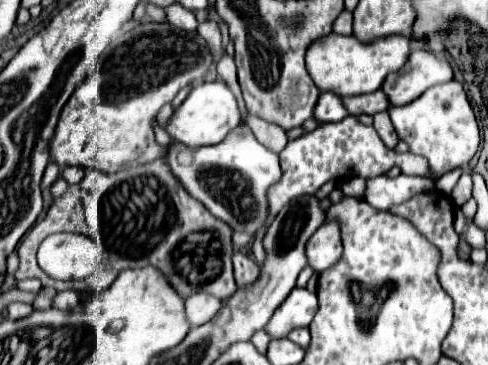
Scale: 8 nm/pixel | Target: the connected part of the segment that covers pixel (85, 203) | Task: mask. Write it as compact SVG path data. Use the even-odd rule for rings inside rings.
M164 160L130 166L116 174L86 170L86 176L78 184L70 184L68 190L50 204L46 216L28 230L16 252L20 258L16 280L40 278L44 286L58 290L104 292L124 268L142 268L150 264L166 276L170 286L182 298L206 292L220 300L228 300L236 292L232 276L230 226L214 218L200 202L188 196ZM52 232L76 232L90 236L94 242L104 246L106 258L84 280L54 280L36 262L40 242Z

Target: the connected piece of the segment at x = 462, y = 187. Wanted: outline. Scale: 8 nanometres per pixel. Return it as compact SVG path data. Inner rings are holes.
M464 172L464 174L460 176L456 188L452 190L450 198L452 198L452 202L454 202L456 206L462 206L462 204L470 198L470 194L472 194L472 178L470 178L468 172Z

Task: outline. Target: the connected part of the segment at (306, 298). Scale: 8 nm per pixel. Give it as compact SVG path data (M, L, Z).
M294 288L270 318L266 332L272 338L284 338L292 328L308 326L316 312L318 312L316 294L308 292L306 288Z

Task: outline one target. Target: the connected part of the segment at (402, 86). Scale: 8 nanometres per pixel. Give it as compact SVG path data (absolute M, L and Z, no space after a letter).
M414 50L402 70L390 74L382 86L392 106L404 106L422 96L430 86L450 82L452 68L428 50Z

